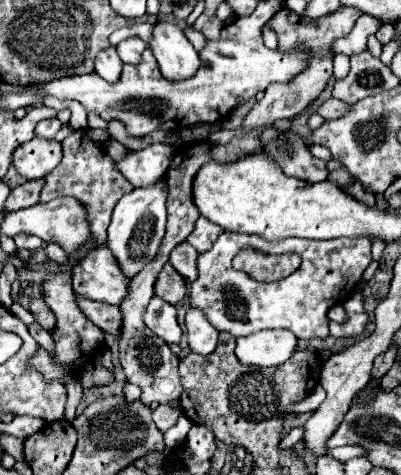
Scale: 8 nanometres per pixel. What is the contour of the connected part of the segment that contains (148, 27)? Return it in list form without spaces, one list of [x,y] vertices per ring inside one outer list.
[[[134,23],[134,25],[128,25],[128,27],[122,27],[118,29],[112,37],[110,37],[110,43],[116,47],[120,41],[128,39],[128,37],[142,37],[146,43],[152,41],[152,31],[154,31],[154,25],[152,23]]]

